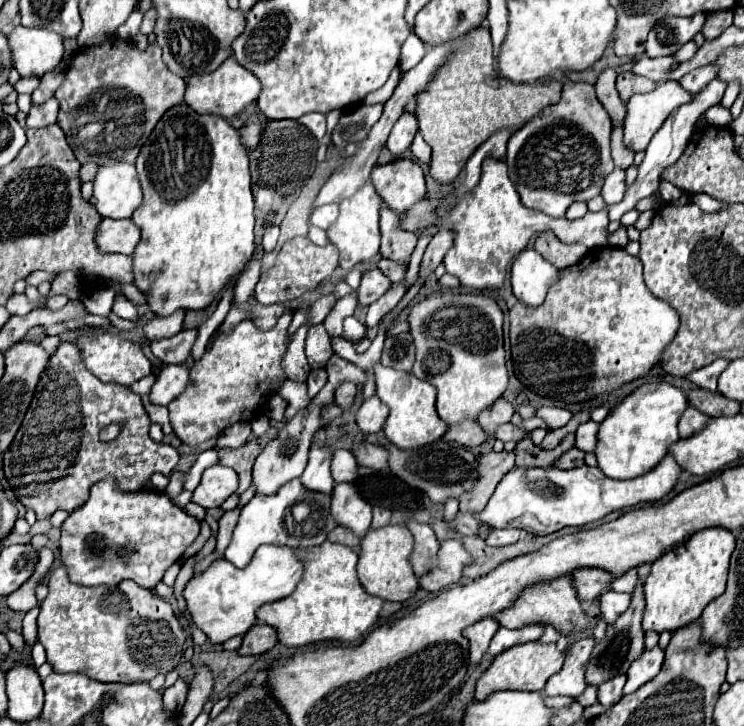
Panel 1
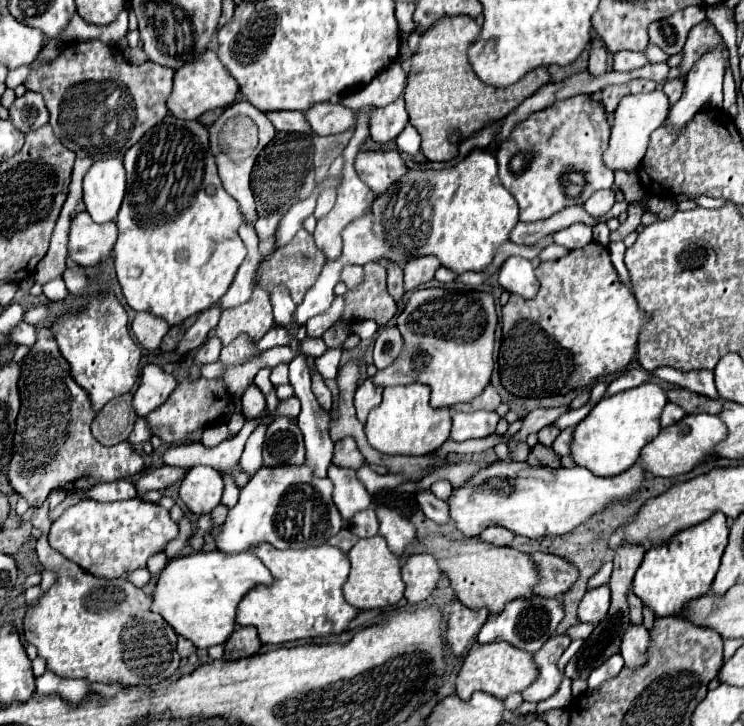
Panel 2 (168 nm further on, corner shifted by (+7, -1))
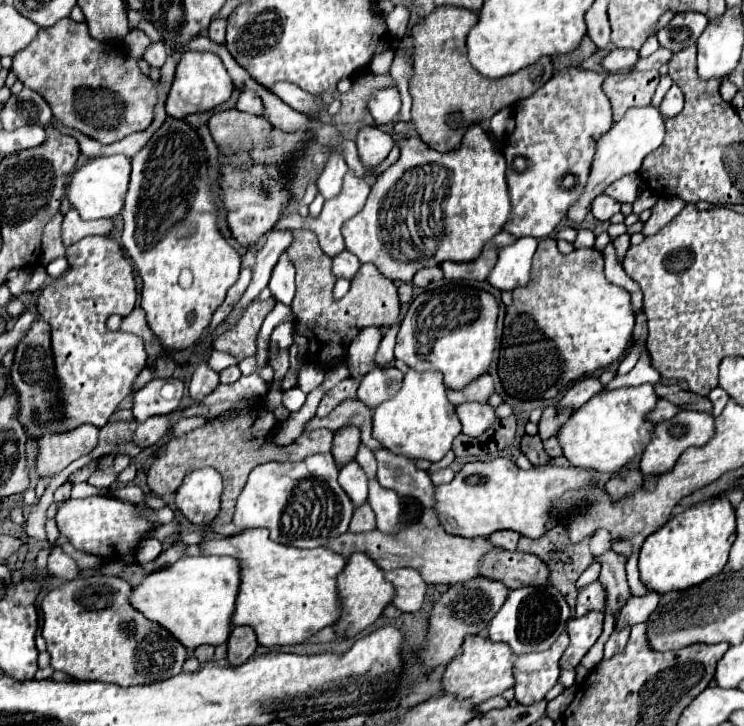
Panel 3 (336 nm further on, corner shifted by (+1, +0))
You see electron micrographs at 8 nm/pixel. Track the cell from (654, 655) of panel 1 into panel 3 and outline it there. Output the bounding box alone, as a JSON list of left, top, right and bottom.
[619,591,659,627]

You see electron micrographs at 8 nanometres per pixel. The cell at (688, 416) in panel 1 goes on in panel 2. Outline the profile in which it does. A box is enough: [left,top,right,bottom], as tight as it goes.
[661,402,685,428]

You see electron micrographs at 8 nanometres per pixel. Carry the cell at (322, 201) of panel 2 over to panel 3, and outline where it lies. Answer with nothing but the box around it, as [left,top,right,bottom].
[317,149,349,199]

